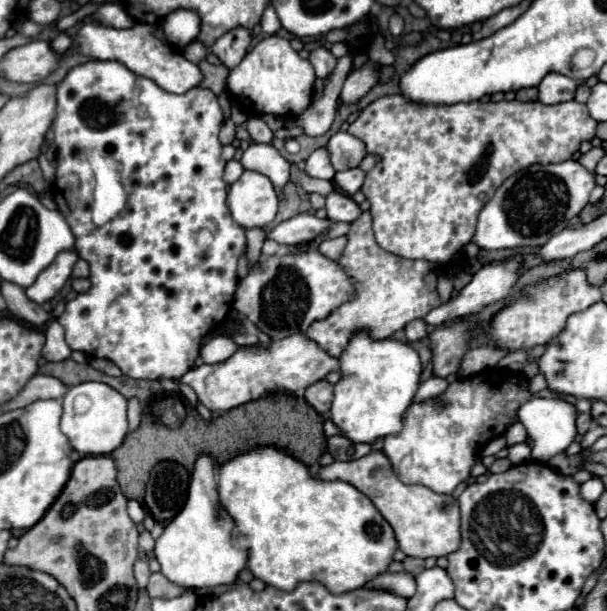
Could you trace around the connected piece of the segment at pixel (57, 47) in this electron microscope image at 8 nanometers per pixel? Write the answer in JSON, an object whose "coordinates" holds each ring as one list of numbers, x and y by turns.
{"coordinates":[[60,33,52,43,50,43,50,49,56,53,56,55,62,55,64,51,68,51,72,45,72,39,66,35,66,33]]}

